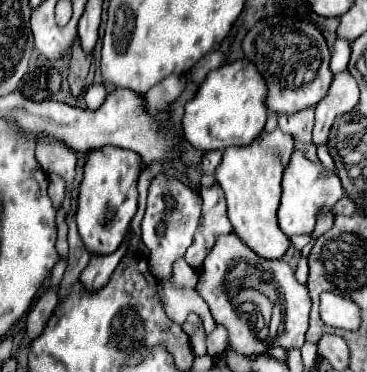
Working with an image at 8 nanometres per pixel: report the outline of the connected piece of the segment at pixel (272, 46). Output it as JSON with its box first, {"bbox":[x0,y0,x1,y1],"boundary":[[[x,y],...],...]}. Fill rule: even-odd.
{"bbox":[243,16,333,114],"boundary":[[[287,16],[261,20],[243,38],[243,52],[265,78],[269,86],[267,108],[275,114],[295,114],[305,108],[317,108],[333,82],[325,38],[305,20],[293,20]]]}

